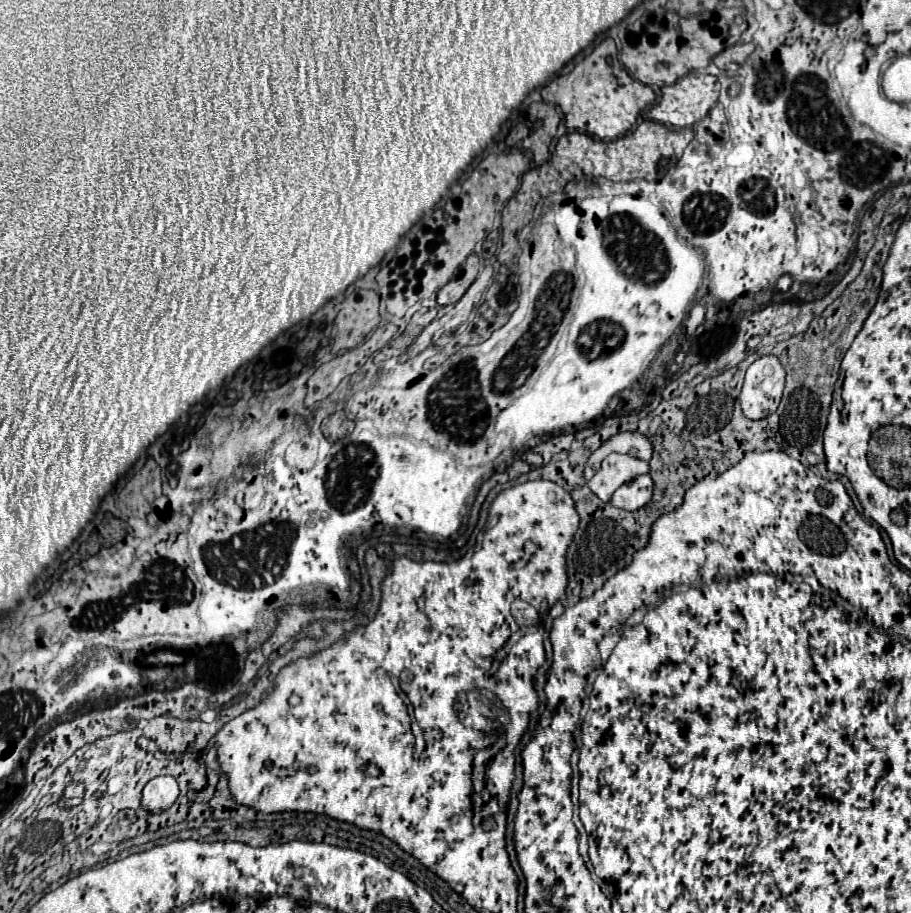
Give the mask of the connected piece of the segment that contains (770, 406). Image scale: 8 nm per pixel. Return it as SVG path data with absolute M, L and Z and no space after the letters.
M762 356L746 370L740 392L742 412L750 420L758 420L776 412L784 390L784 368L776 356Z

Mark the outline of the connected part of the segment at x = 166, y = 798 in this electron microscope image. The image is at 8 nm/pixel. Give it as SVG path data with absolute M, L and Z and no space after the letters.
M158 776L144 786L142 806L150 812L160 812L176 802L176 780L170 776Z

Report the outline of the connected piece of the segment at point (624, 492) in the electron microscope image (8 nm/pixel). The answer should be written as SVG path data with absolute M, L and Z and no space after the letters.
M644 474L644 476L636 476L632 482L620 486L612 494L610 504L632 512L632 510L638 510L644 504L648 504L650 496L652 496L652 478L648 474Z

